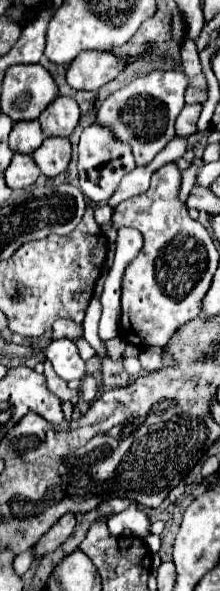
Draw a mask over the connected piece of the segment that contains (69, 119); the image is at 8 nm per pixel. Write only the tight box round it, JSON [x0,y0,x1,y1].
[39,96,79,136]

